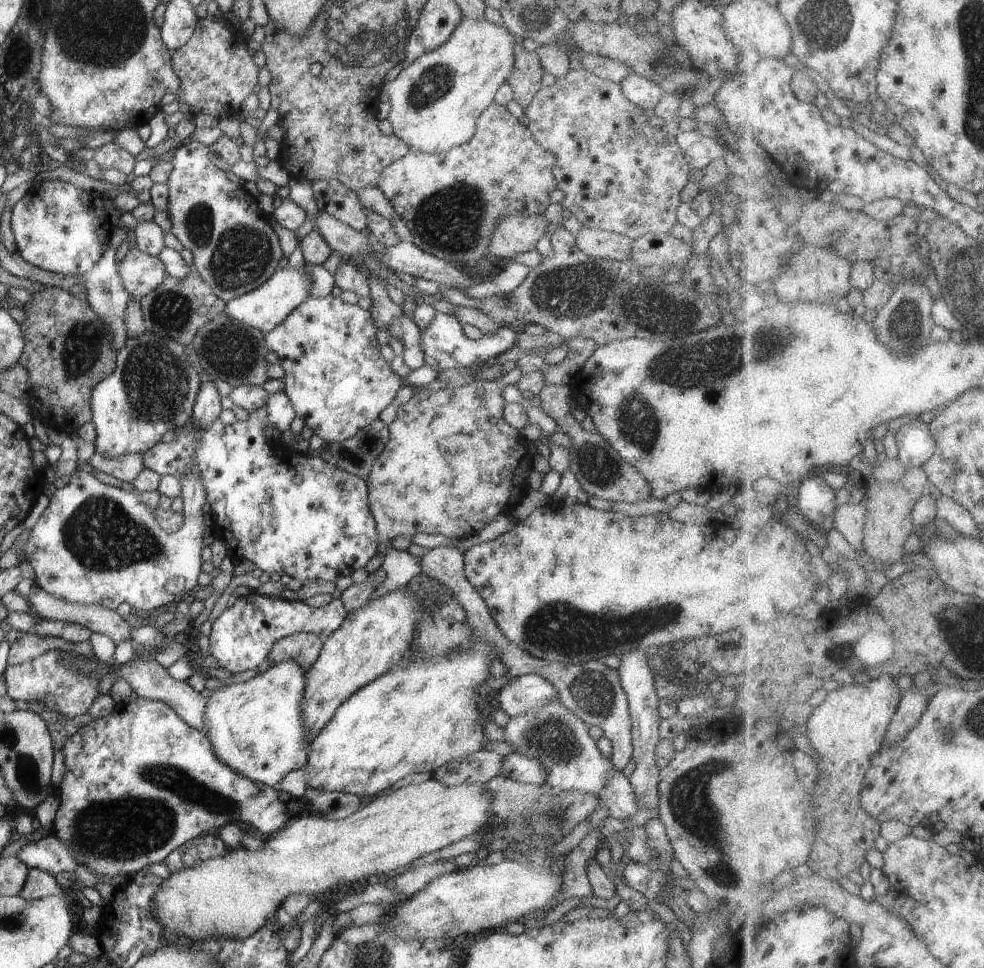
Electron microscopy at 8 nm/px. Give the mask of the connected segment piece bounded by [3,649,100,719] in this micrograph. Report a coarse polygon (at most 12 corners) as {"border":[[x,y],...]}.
{"border":[[51,650],[8,665],[7,695],[42,701],[70,719],[86,714],[100,679]]}

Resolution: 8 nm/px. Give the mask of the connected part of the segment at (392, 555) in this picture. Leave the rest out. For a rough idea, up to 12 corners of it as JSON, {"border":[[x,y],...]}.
{"border":[[388,545],[387,576],[371,600],[406,586],[422,573],[421,558]]}

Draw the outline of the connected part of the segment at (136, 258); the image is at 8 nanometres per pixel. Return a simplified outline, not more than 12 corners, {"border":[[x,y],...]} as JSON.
{"border":[[136,246],[117,266],[136,300],[168,275],[158,257]]}

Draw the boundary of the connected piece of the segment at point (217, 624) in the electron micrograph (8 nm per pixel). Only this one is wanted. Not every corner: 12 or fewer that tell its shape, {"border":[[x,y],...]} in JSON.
{"border":[[251,591],[212,622],[208,656],[258,669],[276,641],[328,638],[347,613]]}

